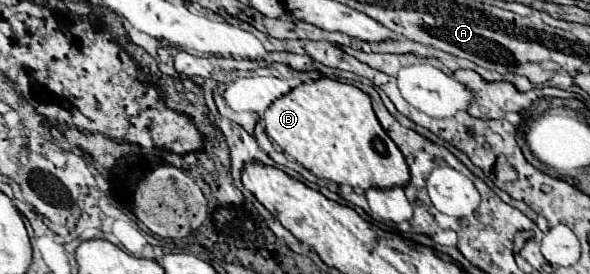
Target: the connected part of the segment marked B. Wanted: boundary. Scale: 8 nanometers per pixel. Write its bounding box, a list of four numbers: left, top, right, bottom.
[264,77,410,189]

